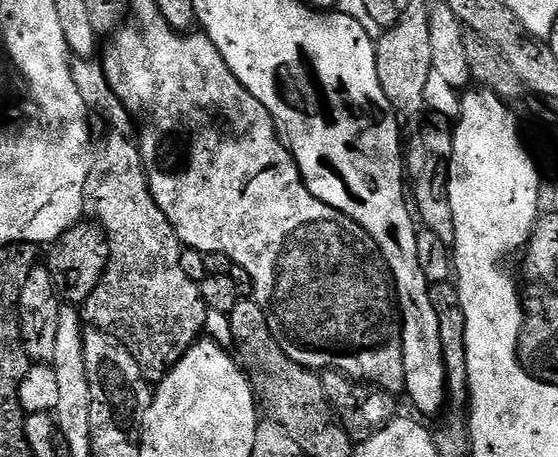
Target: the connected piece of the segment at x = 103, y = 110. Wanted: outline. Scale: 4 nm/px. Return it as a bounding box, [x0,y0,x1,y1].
[71,57,209,384]

